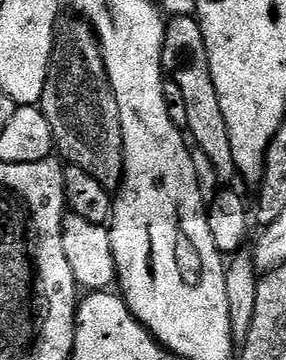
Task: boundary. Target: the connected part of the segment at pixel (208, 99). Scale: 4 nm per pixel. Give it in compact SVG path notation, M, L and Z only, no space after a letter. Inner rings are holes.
M173 16L167 21L160 67L165 77L172 80L178 90L182 90L182 98L186 98L186 132L191 143L196 143L198 151L210 158L217 181L224 182L231 176L235 177L237 171L234 166L234 150L230 150L226 118L222 118L222 106L218 102L218 94L210 74L210 62L202 38L200 21L195 16Z

